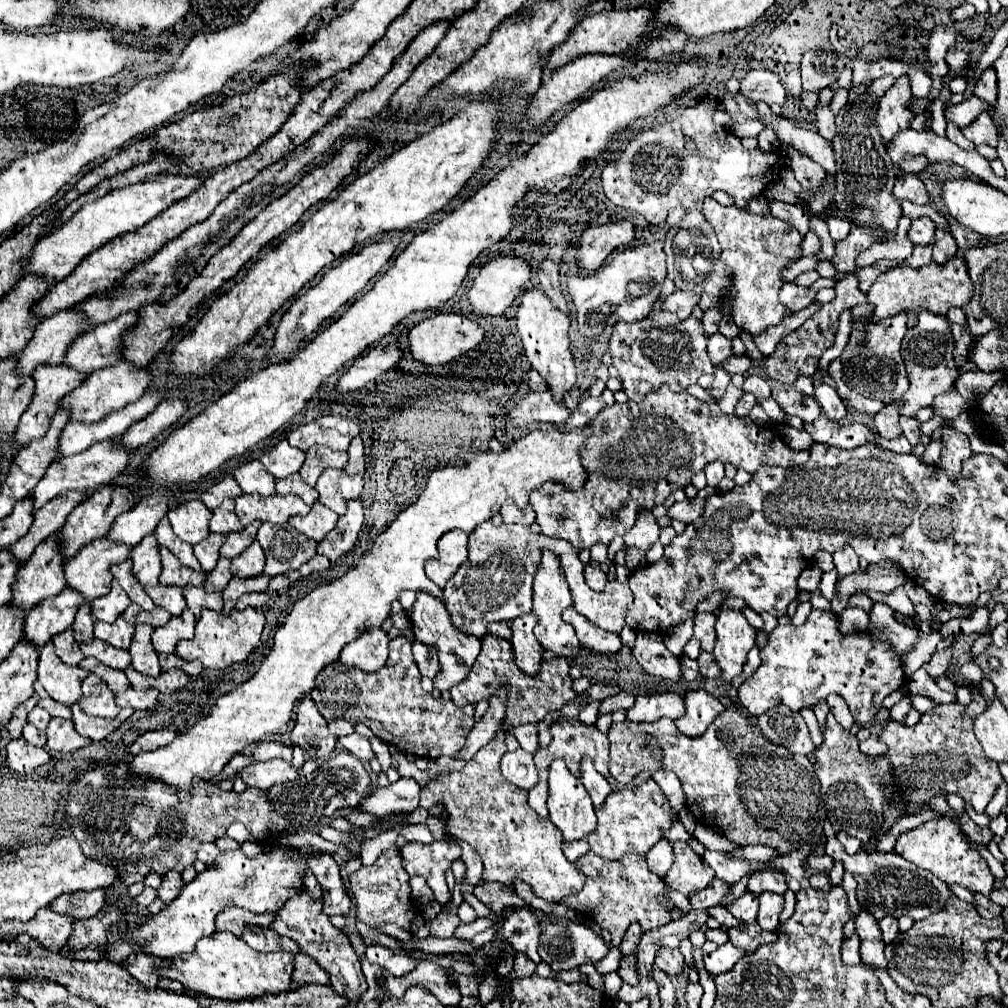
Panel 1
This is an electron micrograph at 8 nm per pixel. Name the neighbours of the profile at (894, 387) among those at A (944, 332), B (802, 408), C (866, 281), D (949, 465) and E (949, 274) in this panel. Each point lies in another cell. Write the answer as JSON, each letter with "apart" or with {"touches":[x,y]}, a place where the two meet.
{"A":{"touches":[904,364]},"B":"apart","C":"apart","D":"apart","E":{"touches":[893,315]}}

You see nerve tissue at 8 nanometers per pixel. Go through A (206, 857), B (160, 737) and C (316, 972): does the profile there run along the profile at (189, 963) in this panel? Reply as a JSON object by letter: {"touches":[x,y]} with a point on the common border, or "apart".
{"A":"apart","B":"apart","C":{"touches":[293,970]}}

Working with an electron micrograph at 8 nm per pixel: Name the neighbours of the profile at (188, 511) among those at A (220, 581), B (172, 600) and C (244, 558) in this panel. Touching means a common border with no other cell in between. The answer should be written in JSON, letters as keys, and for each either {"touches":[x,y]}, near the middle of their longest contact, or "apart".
{"A":"apart","B":"apart","C":"apart"}

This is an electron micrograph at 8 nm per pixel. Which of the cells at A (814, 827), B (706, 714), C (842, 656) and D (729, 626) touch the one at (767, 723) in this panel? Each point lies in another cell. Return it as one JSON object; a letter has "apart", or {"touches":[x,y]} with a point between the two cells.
{"A":{"touches":[776,743]},"B":"apart","C":{"touches":[776,705]},"D":"apart"}

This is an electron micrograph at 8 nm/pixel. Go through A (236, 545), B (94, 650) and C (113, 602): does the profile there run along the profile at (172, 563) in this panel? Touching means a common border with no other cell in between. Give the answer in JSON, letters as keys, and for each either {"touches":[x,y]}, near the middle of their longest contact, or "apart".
{"A":"apart","B":"apart","C":"apart"}

